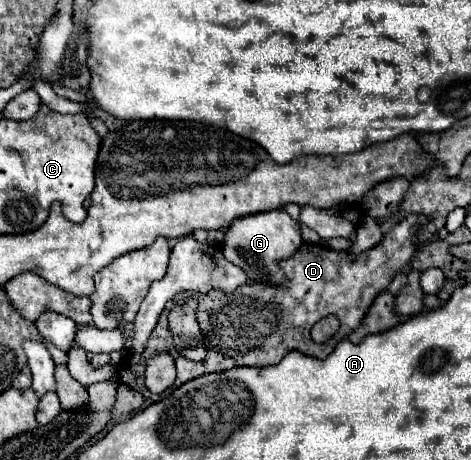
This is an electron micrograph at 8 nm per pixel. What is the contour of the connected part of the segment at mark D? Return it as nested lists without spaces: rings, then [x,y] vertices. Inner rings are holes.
[[[410,214],[406,216],[402,222],[398,222],[382,240],[378,246],[374,246],[368,252],[362,252],[360,256],[350,256],[346,252],[336,252],[336,250],[328,250],[324,244],[302,244],[302,248],[296,250],[294,256],[284,258],[278,262],[278,266],[282,268],[286,282],[282,286],[266,286],[266,284],[244,284],[240,286],[240,290],[236,290],[232,296],[226,296],[222,292],[208,292],[202,294],[198,300],[198,322],[200,322],[200,330],[202,334],[210,340],[208,344],[208,354],[202,362],[192,362],[184,356],[176,356],[176,368],[178,368],[178,378],[180,382],[176,382],[176,386],[198,378],[202,374],[210,374],[210,372],[224,372],[236,366],[268,366],[268,364],[276,364],[280,362],[288,352],[298,350],[306,356],[314,356],[318,360],[324,360],[336,346],[336,342],[344,340],[354,328],[358,328],[360,320],[364,318],[364,312],[368,310],[368,304],[372,304],[372,300],[378,296],[378,292],[382,292],[390,278],[400,272],[412,258],[412,254],[416,252],[416,234],[418,230],[426,224],[424,216],[418,214]],[[326,316],[336,316],[340,320],[340,328],[338,332],[324,344],[316,344],[310,338],[310,328],[326,318]]]

